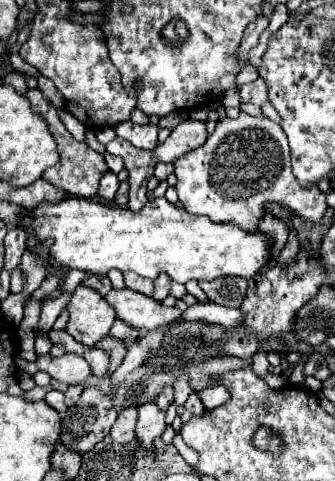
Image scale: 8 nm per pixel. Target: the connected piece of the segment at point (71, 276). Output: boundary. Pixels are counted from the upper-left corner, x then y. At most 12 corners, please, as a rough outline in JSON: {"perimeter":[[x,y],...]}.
{"perimeter":[[66,270],[62,292],[72,292],[84,278],[82,270]]}

